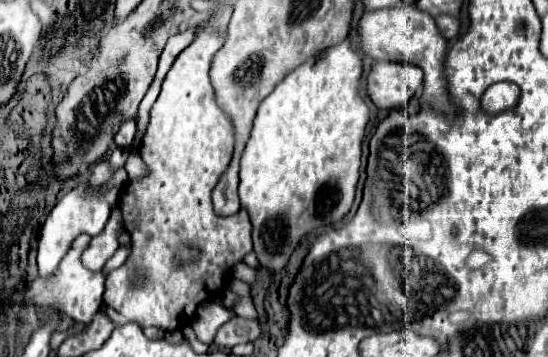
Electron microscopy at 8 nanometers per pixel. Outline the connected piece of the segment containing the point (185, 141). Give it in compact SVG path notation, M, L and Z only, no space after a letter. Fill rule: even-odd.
M206 27L204 31L200 31L196 39L176 57L174 65L170 67L162 83L162 91L150 109L148 129L144 133L142 147L140 147L140 155L146 161L150 175L138 181L130 181L120 193L120 209L124 215L126 231L132 237L134 249L128 261L108 273L106 291L100 307L100 311L106 314L116 327L134 321L142 329L154 325L164 331L178 331L190 325L198 305L206 299L212 299L222 279L228 277L232 267L238 261L242 261L246 253L252 251L252 223L248 211L242 209L232 217L220 217L212 209L212 191L220 175L230 165L232 151L234 151L232 119L228 119L228 115L220 111L220 105L216 103L214 87L210 83L210 73L208 73L212 65L212 57L224 45L224 39L226 39L226 31L220 31L216 27ZM192 241L202 249L202 257L194 265L174 269L172 265L174 253L182 243L192 243Z

